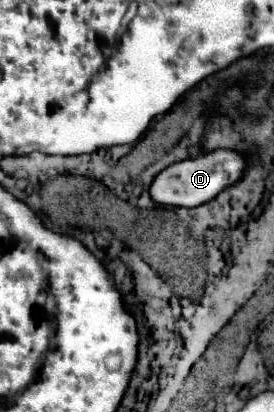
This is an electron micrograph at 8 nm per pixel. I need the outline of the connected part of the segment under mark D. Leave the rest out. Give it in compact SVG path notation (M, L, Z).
M215 150L209 154L199 154L197 158L175 162L167 166L163 172L159 172L149 186L149 196L153 202L161 206L185 206L185 208L201 206L213 200L221 190L237 182L237 178L241 178L243 168L245 168L245 158L237 156L237 152L231 150Z

